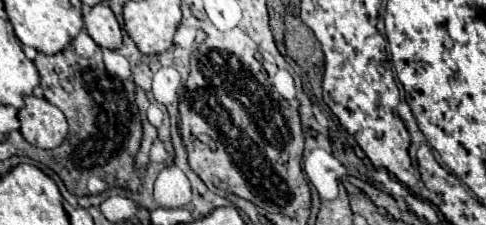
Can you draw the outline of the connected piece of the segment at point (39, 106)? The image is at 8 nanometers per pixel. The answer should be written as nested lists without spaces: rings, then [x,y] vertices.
[[[26,96],[24,108],[18,110],[22,136],[38,148],[56,148],[68,132],[64,114],[46,98]]]

